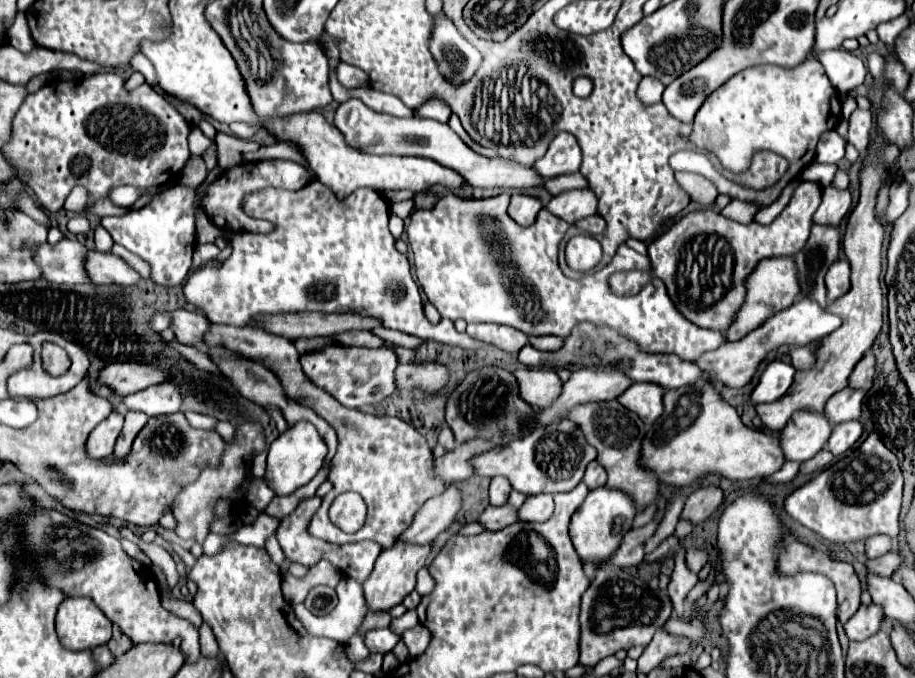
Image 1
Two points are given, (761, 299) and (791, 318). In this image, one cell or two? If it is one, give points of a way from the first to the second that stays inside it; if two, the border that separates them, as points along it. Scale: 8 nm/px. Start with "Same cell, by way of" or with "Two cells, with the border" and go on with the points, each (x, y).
Two cells, with the border (726, 343), (742, 340), (742, 337), (747, 336), (754, 329), (762, 326), (771, 316), (774, 316), (774, 313), (786, 310), (796, 301)

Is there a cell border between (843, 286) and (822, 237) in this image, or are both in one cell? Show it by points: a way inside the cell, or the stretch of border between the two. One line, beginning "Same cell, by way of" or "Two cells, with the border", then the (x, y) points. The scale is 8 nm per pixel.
Two cells, with the border (828, 303), (827, 287), (824, 279), (826, 271), (831, 267), (831, 264), (839, 259)

